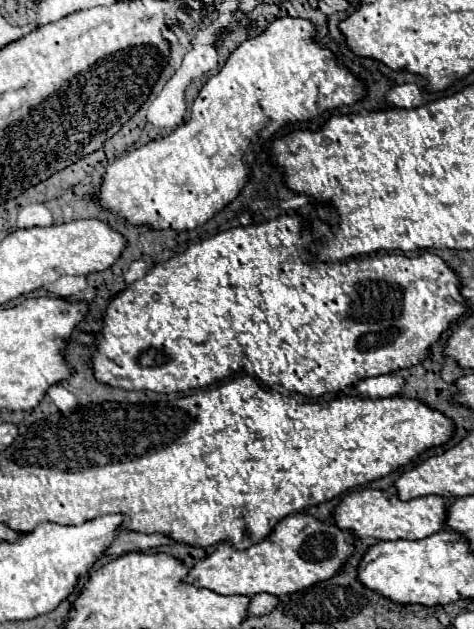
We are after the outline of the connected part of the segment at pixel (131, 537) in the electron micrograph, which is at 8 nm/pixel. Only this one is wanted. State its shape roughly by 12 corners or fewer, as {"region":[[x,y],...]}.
{"region":[[121,533],[107,555],[145,551],[171,543],[163,533]]}

